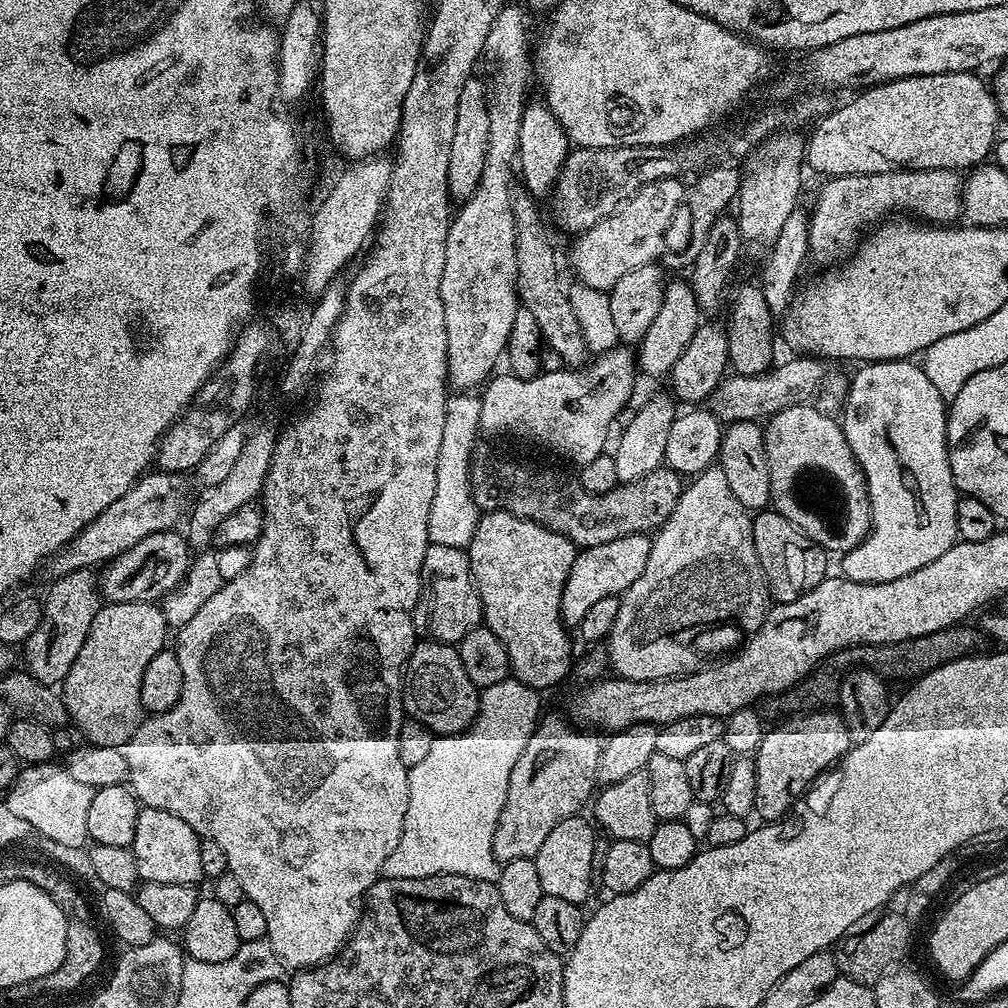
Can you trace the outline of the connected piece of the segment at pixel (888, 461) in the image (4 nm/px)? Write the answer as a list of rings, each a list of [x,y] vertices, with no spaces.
[[[878,360],[875,362],[864,362],[852,376],[852,381],[848,384],[848,397],[844,400],[844,416],[842,415],[842,427],[846,434],[846,442],[850,442],[850,450],[854,458],[860,463],[860,469],[864,472],[864,481],[868,487],[868,501],[872,511],[872,527],[868,537],[858,546],[854,546],[850,551],[843,553],[839,557],[839,571],[847,580],[862,582],[863,584],[877,584],[878,582],[894,582],[894,578],[906,578],[906,574],[914,574],[914,570],[922,570],[934,558],[942,558],[950,546],[958,543],[956,531],[958,530],[958,502],[961,493],[954,482],[954,474],[950,470],[950,458],[948,457],[948,408],[938,394],[938,389],[930,378],[926,378],[923,367],[919,363],[907,360]]]

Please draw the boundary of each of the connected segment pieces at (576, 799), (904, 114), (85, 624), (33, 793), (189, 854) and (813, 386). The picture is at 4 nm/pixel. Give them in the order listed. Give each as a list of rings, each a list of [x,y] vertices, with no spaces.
[[[547,716],[537,723],[536,731],[526,742],[526,750],[518,754],[518,762],[510,770],[506,806],[494,830],[492,853],[501,862],[535,858],[550,830],[558,822],[583,813],[584,803],[593,799],[598,788],[598,758],[604,749],[601,737],[596,737],[599,735],[592,730],[575,732],[562,717]]]
[[[947,72],[946,74],[930,74],[929,76],[907,76],[901,80],[887,80],[885,84],[873,84],[870,88],[865,88],[856,96],[853,100],[848,100],[844,105],[833,107],[832,111],[826,116],[820,117],[819,120],[815,121],[814,128],[816,132],[812,132],[809,136],[806,136],[806,164],[813,168],[816,172],[821,172],[821,177],[824,178],[835,178],[838,176],[869,176],[870,174],[878,174],[879,172],[894,172],[897,170],[923,170],[926,168],[950,168],[953,170],[971,170],[987,161],[989,157],[993,155],[994,145],[997,143],[998,135],[996,136],[996,127],[1002,123],[1002,117],[1000,114],[1000,108],[996,105],[996,97],[993,96],[991,87],[987,83],[984,84],[979,80],[979,75],[976,72]]]
[[[90,568],[55,577],[51,583],[48,597],[42,600],[42,622],[38,622],[38,630],[22,646],[22,664],[38,682],[56,686],[70,674],[70,666],[74,666],[74,658],[78,658],[78,650],[82,650],[82,642],[86,642],[86,634],[100,613],[102,597],[97,577]]]
[[[63,763],[30,764],[21,767],[16,780],[7,789],[6,803],[12,813],[18,814],[18,818],[26,818],[33,833],[41,832],[46,839],[64,848],[83,849],[89,843],[86,817],[90,811],[93,791],[85,783],[77,782],[64,769]]]
[[[141,807],[138,822],[134,826],[134,842],[131,847],[134,862],[138,862],[138,874],[141,881],[199,885],[199,880],[205,879],[200,857],[200,841],[201,837],[197,836],[196,831],[190,826],[186,826],[186,822],[182,822],[182,818],[174,818],[174,814],[170,814],[166,810]]]
[[[797,355],[796,360],[788,360],[785,364],[772,366],[757,376],[729,375],[720,381],[706,400],[706,408],[725,425],[735,420],[763,421],[795,404],[807,404],[812,395],[820,388],[820,383],[827,374],[829,365],[823,359]]]

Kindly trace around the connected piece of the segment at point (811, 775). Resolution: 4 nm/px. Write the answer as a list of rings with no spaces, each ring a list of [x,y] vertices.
[[[808,710],[803,714],[793,715],[783,721],[784,728],[765,731],[762,742],[756,747],[754,763],[756,766],[756,785],[754,786],[755,815],[764,822],[775,822],[785,819],[793,811],[794,805],[809,788],[815,784],[821,774],[828,771],[833,764],[838,763],[854,741],[850,730],[846,726],[839,711],[824,712],[828,710]]]

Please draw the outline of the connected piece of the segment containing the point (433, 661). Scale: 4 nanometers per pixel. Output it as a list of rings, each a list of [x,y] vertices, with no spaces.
[[[421,639],[412,649],[406,665],[406,683],[402,688],[402,699],[405,713],[411,719],[422,722],[436,736],[453,736],[456,732],[463,732],[476,719],[476,709],[480,707],[480,692],[466,675],[459,651],[451,644],[440,644],[436,640]]]

